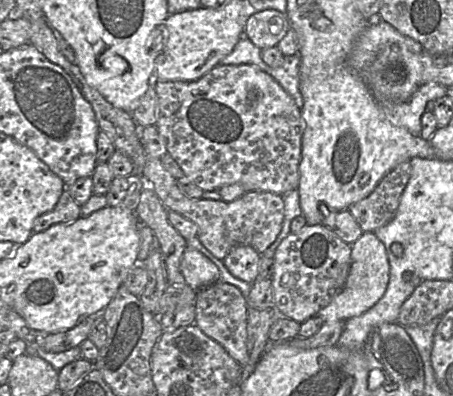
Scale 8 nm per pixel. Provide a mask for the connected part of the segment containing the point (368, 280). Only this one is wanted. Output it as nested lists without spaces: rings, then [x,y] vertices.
[[[363,232],[351,244],[351,264],[349,274],[342,291],[316,316],[325,323],[347,321],[358,317],[371,309],[385,294],[389,283],[389,261],[386,248],[374,232]]]

